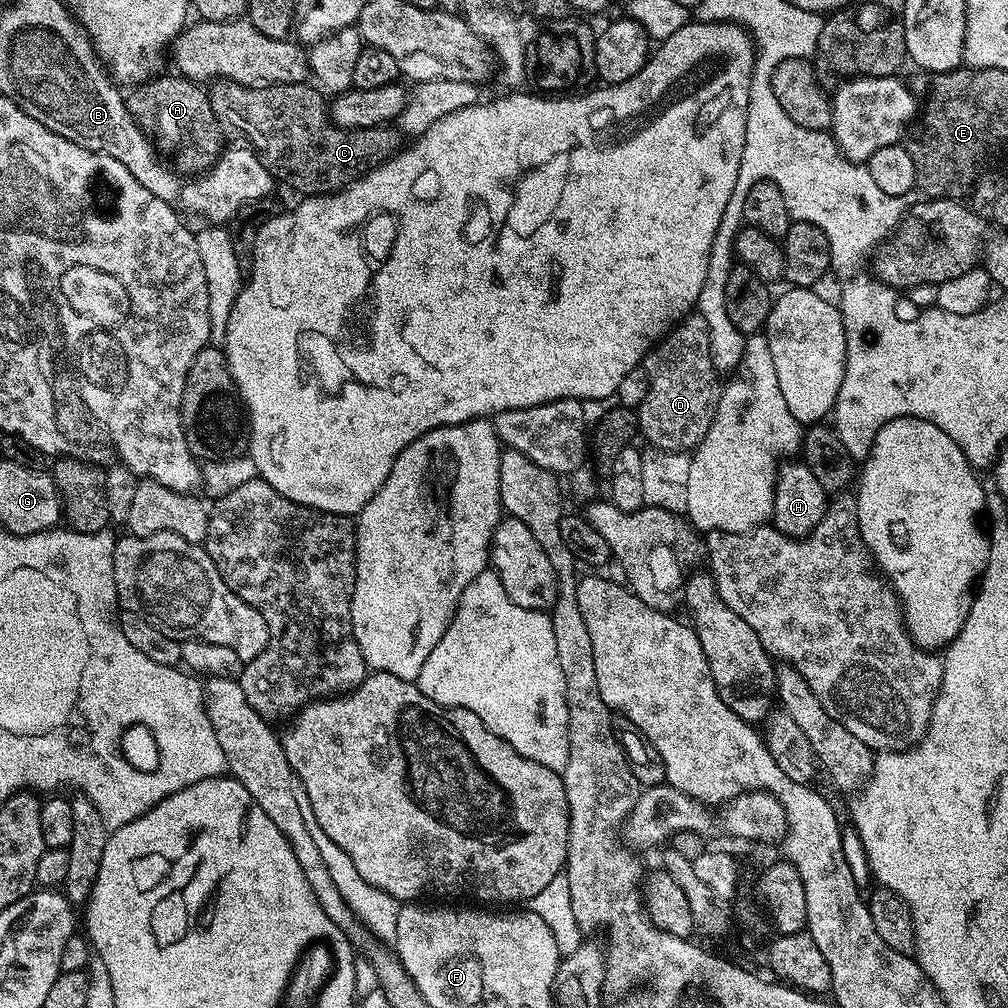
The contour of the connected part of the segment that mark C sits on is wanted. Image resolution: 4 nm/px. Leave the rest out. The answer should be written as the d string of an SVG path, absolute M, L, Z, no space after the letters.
M217 79L207 89L210 106L220 119L221 125L237 128L245 136L247 147L255 152L256 157L266 166L273 181L289 184L301 197L323 196L339 192L349 184L360 179L366 172L395 156L401 147L402 136L395 127L383 128L338 128L332 122L329 105L319 87L308 84L266 84L247 88L233 80Z

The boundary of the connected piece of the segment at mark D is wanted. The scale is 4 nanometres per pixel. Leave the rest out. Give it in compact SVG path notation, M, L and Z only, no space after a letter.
M689 314L653 347L644 357L642 367L646 370L650 390L638 409L638 432L649 440L653 449L662 452L683 452L695 449L706 430L712 424L716 407L720 401L722 380L711 361L710 334L707 324L699 314Z

